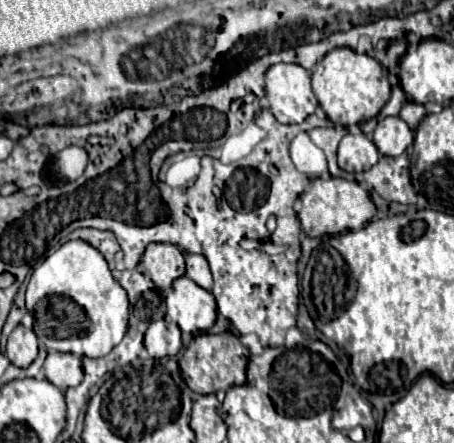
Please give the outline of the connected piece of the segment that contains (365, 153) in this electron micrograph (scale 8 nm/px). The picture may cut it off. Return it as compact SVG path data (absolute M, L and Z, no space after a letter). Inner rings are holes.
M348 133L342 137L338 147L338 167L350 173L362 173L368 171L372 165L376 165L380 159L380 153L376 145L364 135L364 133Z

